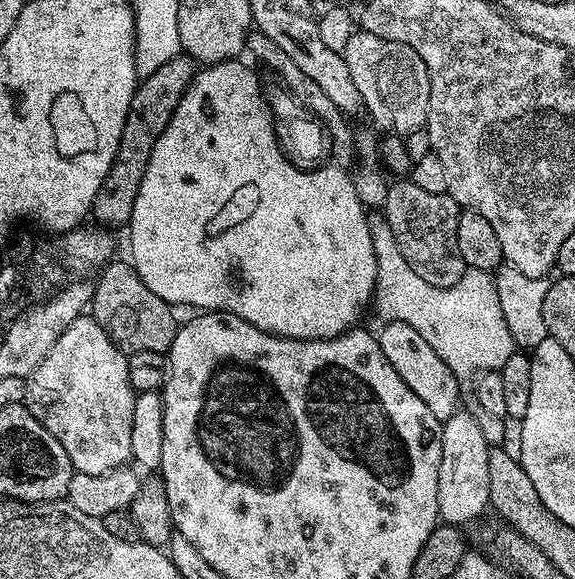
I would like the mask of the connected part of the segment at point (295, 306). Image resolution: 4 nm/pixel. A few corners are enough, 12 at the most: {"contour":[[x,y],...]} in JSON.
{"contour":[[239,58],[201,66],[136,207],[228,251],[130,251],[163,303],[333,339],[376,289],[343,166],[305,169]]}

